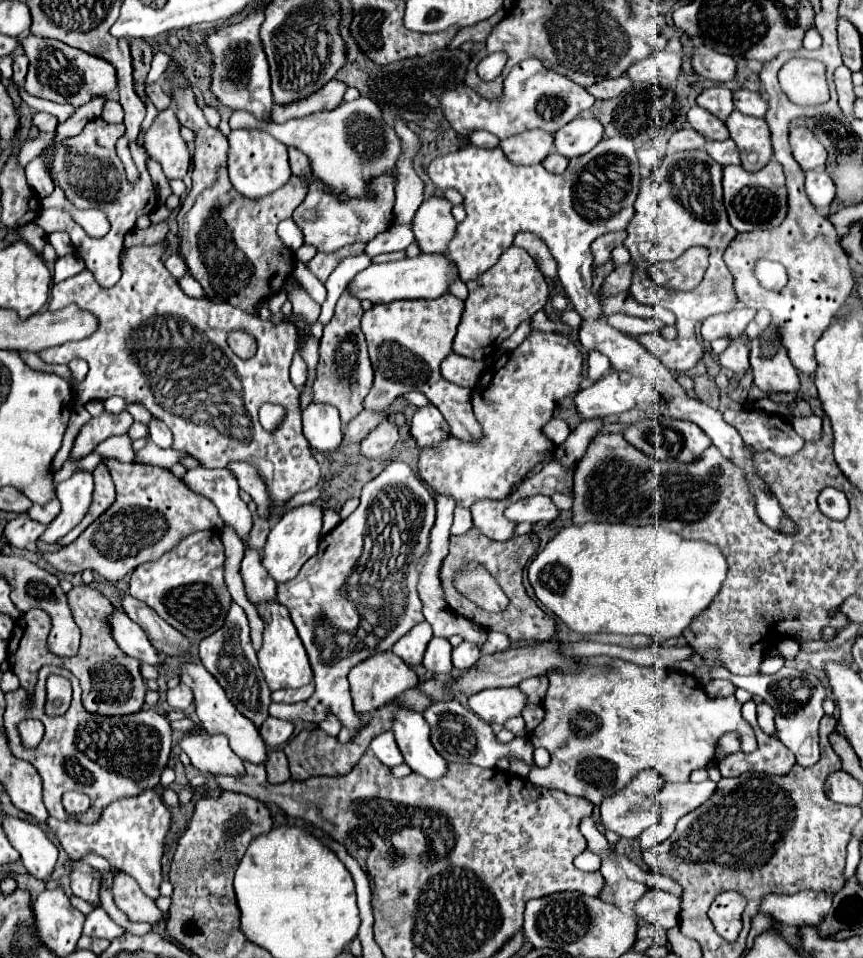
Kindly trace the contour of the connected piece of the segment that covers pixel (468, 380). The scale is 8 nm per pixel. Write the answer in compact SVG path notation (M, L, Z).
M451 353L443 359L441 363L441 373L447 381L455 383L455 385L463 385L463 387L475 387L475 383L479 383L483 371L487 369L487 365L457 353Z

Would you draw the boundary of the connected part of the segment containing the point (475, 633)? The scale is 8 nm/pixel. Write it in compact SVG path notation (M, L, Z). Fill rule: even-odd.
M437 495L437 521L435 521L435 527L431 529L431 549L429 549L429 555L423 563L423 567L419 569L419 583L417 583L417 593L419 593L419 599L423 601L423 613L425 613L425 619L427 623L433 627L433 633L437 637L451 637L451 635L461 635L465 641L471 641L475 643L477 647L483 647L485 641L487 641L487 629L483 629L481 625L453 613L449 607L447 607L447 601L443 599L443 587L441 587L441 579L439 579L439 569L443 565L443 559L447 557L447 549L449 549L449 529L451 529L451 523L453 523L453 509L455 509L455 501L453 499L447 499L443 495Z

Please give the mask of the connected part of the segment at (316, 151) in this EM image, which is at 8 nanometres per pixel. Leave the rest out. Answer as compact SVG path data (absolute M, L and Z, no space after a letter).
M359 97L355 101L343 101L333 111L311 113L307 117L291 119L283 125L277 125L277 123L265 125L261 121L255 121L255 117L249 115L247 111L235 111L229 119L229 127L231 129L241 129L241 127L267 129L283 145L295 147L301 153L305 153L311 165L311 177L323 181L333 193L349 197L349 199L371 199L373 197L371 187L369 187L371 181L375 181L381 175L387 175L387 171L393 175L393 179L397 179L397 159L403 147L401 147L401 139L397 137L395 129L387 127L387 131L383 131L383 135L387 135L387 155L383 155L383 159L375 159L375 163L363 163L363 159L359 159L355 151L351 151L351 143L347 143L347 119L351 119L351 115L371 115L371 119L383 119L383 111L379 103L367 97Z

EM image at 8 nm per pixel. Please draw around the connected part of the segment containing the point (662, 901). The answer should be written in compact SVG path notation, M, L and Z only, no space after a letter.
M659 889L647 891L633 907L635 915L665 931L679 925L679 911L681 911L681 901L671 893Z

